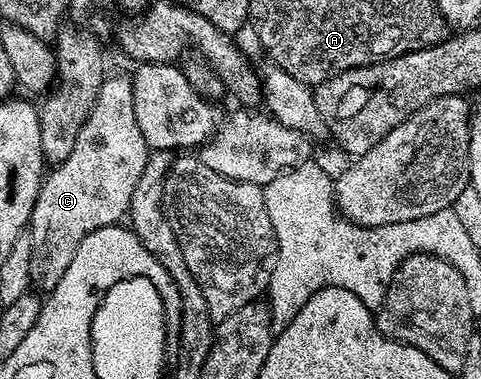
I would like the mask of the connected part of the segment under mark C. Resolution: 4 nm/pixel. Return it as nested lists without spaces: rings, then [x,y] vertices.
[[[125,74],[104,78],[101,89],[93,101],[93,109],[87,120],[77,133],[77,141],[69,153],[46,172],[39,196],[33,205],[33,213],[29,224],[31,240],[31,256],[29,257],[29,273],[31,282],[40,292],[49,293],[61,281],[65,269],[69,269],[69,261],[73,261],[73,253],[77,253],[77,245],[102,227],[114,227],[119,219],[131,210],[131,198],[137,189],[137,181],[141,181],[141,173],[145,170],[149,148],[145,137],[141,137],[141,125],[137,125],[137,113],[133,109],[133,89],[131,80]]]

